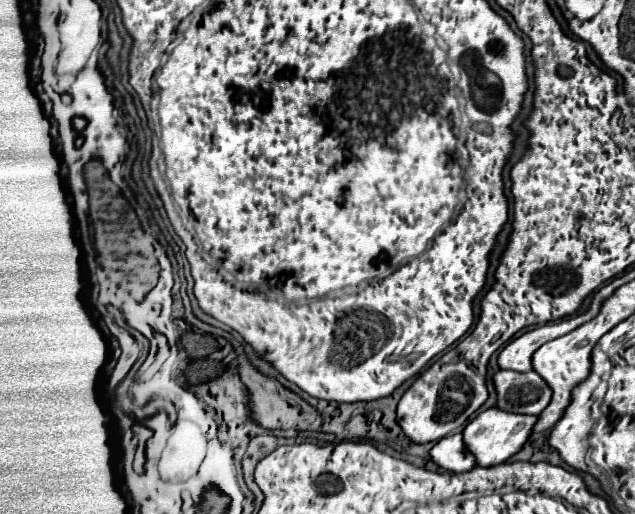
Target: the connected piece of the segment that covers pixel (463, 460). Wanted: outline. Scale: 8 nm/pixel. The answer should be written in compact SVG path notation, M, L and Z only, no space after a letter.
M451 434L445 436L441 442L437 442L431 452L429 452L431 460L449 472L467 472L475 466L471 452L465 448L463 444L463 436L461 434Z

